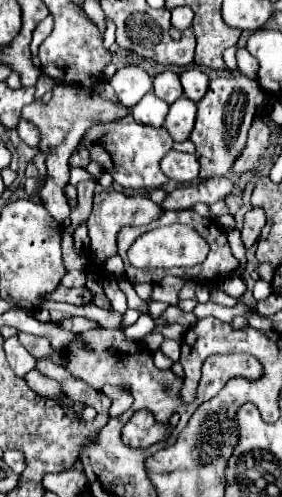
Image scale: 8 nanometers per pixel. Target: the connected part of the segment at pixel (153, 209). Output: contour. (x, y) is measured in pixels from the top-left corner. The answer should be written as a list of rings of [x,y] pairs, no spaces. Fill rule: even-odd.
[[[101,191],[95,193],[93,199],[93,211],[87,219],[89,227],[89,239],[91,239],[91,249],[89,249],[89,259],[93,265],[95,273],[103,271],[103,263],[107,257],[117,255],[117,233],[125,225],[147,225],[151,221],[157,221],[163,215],[163,209],[159,203],[153,203],[145,195],[125,195],[119,191]]]

